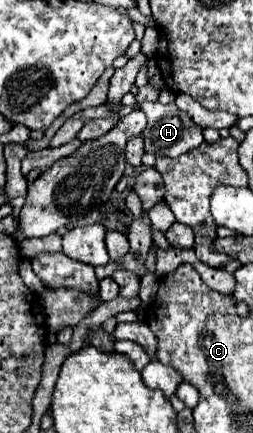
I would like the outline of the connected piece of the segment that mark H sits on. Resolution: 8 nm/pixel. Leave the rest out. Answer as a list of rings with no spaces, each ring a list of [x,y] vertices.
[[[126,93],[126,97],[122,97],[122,105],[128,105],[128,107],[138,107],[140,111],[146,113],[148,117],[148,125],[146,129],[142,131],[142,139],[144,139],[144,151],[148,153],[154,153],[158,157],[178,157],[180,153],[186,153],[190,149],[196,149],[198,145],[204,143],[204,137],[202,137],[202,127],[200,125],[194,125],[194,121],[184,113],[180,111],[174,103],[168,103],[168,105],[162,105],[162,103],[138,103],[132,93]]]

